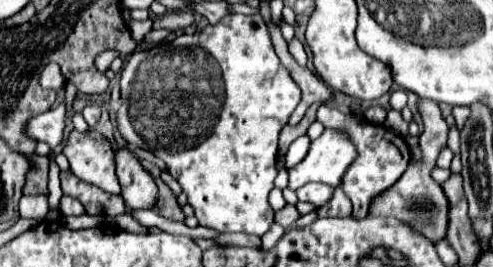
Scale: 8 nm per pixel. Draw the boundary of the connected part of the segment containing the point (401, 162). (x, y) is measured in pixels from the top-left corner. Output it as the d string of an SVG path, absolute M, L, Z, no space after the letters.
M326 103L320 105L316 119L326 127L326 129L340 129L348 135L348 139L354 143L358 157L354 159L354 163L348 167L348 171L342 177L342 191L346 193L346 197L352 201L354 211L352 217L362 219L368 215L370 211L370 203L374 197L382 195L386 189L390 189L408 169L410 163L410 147L406 143L404 137L392 133L390 129L386 129L384 125L374 125L368 123L366 117L362 115L354 115L354 113L342 113L334 107L328 107Z

